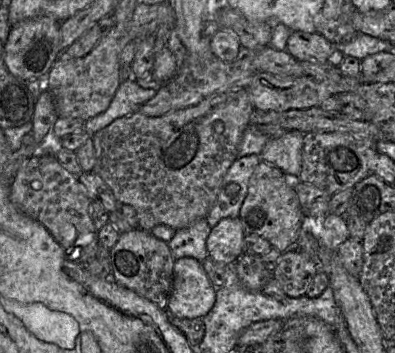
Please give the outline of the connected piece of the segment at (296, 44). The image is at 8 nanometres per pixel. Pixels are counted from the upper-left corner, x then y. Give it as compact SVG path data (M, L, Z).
M293 31L285 51L298 61L325 63L334 49L335 45L317 32Z

